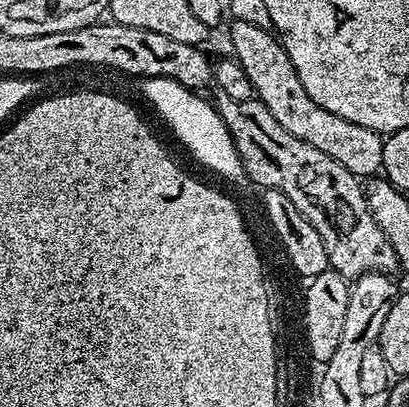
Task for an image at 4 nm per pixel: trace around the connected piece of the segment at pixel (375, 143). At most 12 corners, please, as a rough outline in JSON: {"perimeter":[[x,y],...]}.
{"perimeter":[[234,21],[230,54],[281,129],[349,173],[384,136],[321,109],[271,31]]}

